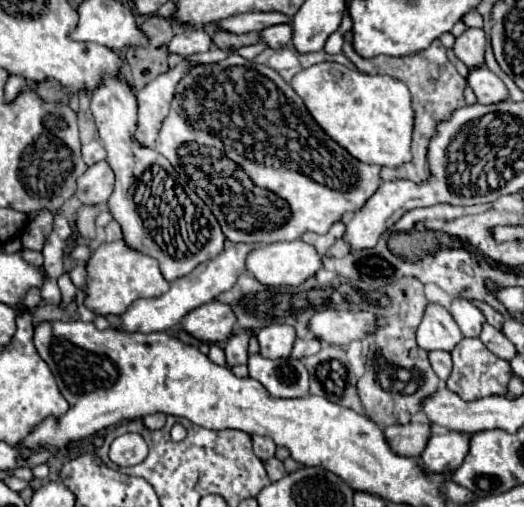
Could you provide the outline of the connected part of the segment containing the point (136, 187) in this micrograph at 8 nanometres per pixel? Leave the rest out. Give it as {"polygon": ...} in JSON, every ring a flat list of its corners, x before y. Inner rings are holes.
{"polygon":[[102,74,100,86,92,92,92,102,90,102,90,112,94,116,94,122,100,132,102,146,108,152,106,162,116,174,116,186,114,192,108,200,108,208,114,216,114,220,122,226,124,232,124,242,132,250,138,250,140,254,150,254,152,258,158,260,162,276,168,282,174,282,186,274,190,274,198,264,216,258,224,250,224,234,220,230,218,220,210,212,210,208,196,196,196,192,188,184,180,184,172,176,172,168,168,168,168,160,158,162,158,152,152,148,144,148,136,142,134,132,136,132,136,94,132,92,130,84,122,76,110,76]]}

